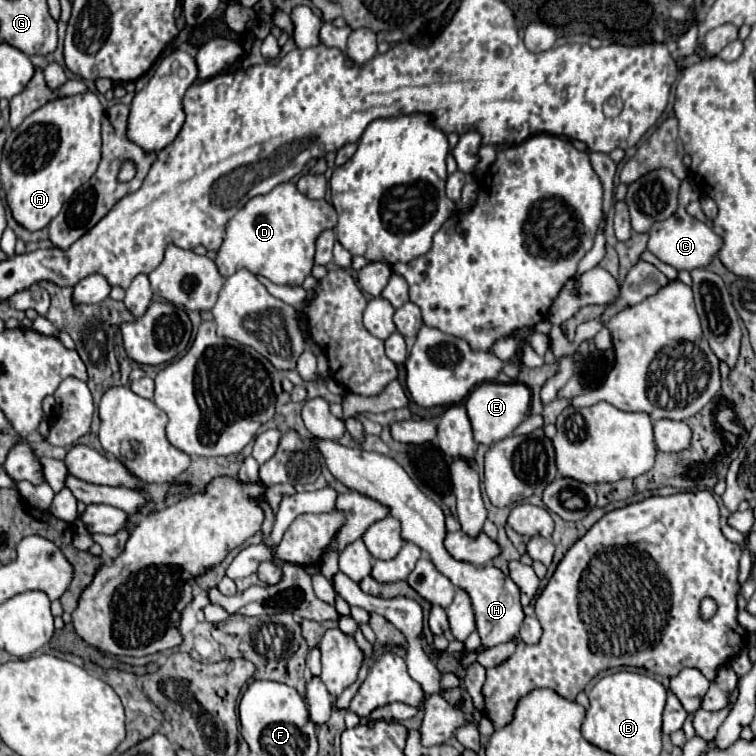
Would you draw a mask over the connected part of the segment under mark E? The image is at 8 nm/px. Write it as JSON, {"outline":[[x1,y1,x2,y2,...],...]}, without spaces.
{"outline":[[483,382,465,400,465,408,469,414,469,420,473,424,473,436,477,444,491,446,503,438,507,438,529,414,529,402,531,392,525,384,513,382,513,384,497,384,497,382]]}

